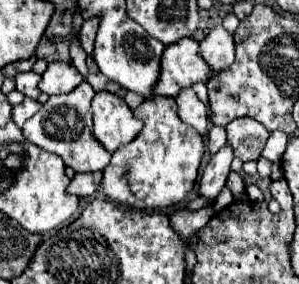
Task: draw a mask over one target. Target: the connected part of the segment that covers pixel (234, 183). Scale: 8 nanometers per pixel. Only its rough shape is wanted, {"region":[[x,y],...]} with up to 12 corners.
{"region":[[229,172],[225,186],[235,198],[245,190],[243,178]]}

